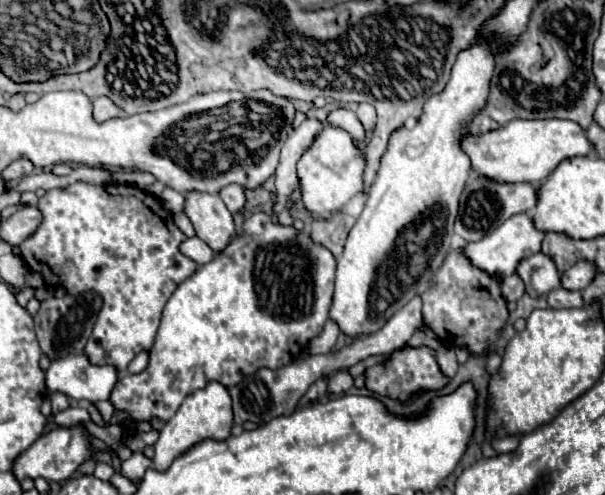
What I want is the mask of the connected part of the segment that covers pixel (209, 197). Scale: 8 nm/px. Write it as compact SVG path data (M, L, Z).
M187 192L185 194L185 214L191 220L197 236L217 252L217 248L225 248L225 240L233 236L235 224L233 216L223 204L223 200L215 194L207 192Z

